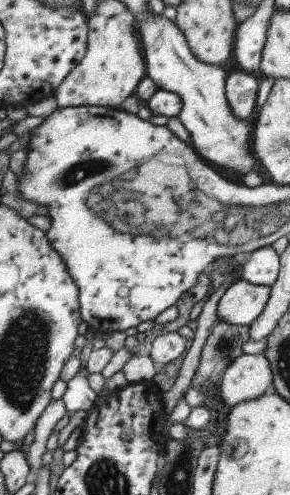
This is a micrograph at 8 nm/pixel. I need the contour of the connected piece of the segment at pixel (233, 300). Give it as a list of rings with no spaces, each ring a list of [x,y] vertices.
[[[243,278],[233,282],[218,302],[219,320],[250,326],[261,314],[270,297],[270,286],[259,286]]]

